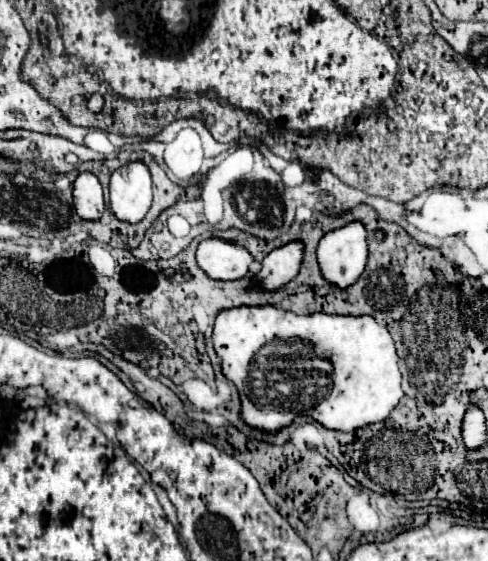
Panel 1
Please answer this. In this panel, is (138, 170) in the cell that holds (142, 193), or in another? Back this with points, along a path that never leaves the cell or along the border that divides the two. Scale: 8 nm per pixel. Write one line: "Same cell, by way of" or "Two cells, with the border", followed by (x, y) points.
Same cell, by way of (137, 182)

